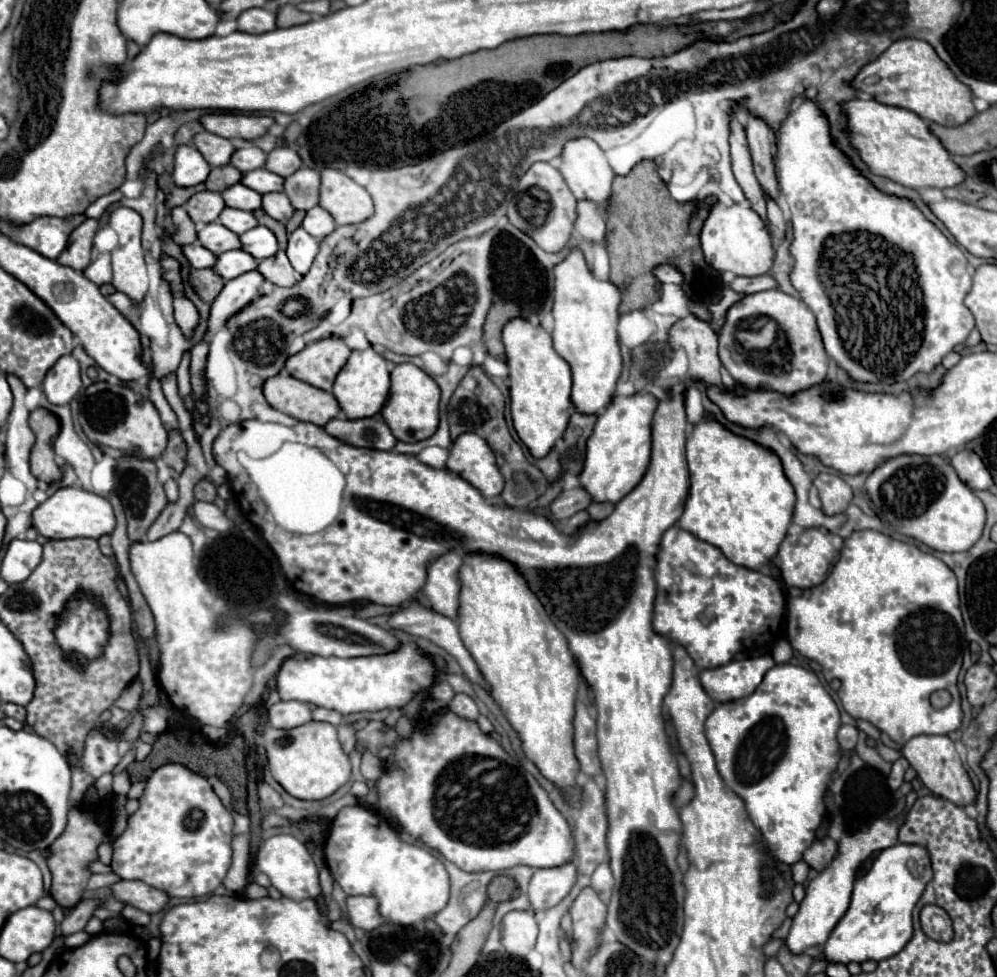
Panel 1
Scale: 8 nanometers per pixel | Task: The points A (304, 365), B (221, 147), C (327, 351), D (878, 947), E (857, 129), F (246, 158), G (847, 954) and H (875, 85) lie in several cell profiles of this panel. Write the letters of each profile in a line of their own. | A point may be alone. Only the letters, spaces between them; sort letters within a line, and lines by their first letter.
A C
B
D G
E
F
H

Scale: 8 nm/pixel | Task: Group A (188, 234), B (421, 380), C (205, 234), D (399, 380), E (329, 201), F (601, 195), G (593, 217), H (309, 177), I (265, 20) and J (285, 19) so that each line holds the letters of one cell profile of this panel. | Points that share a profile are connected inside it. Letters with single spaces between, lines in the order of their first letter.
A
B D
C
E
F
G
H
I
J

